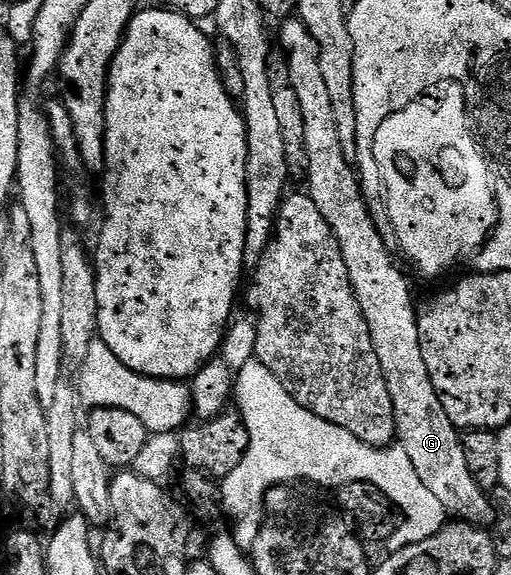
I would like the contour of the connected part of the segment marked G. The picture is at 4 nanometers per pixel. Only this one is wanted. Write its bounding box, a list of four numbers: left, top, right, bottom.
[280,17,490,524]

